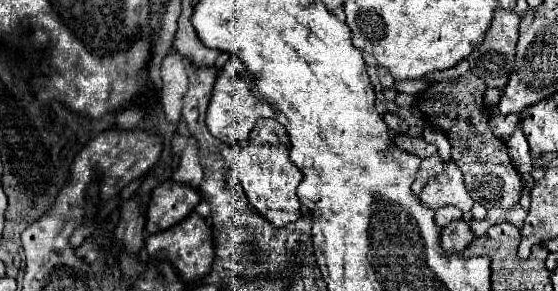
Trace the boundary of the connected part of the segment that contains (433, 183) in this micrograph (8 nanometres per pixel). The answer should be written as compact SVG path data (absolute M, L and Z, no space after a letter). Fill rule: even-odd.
M452 160L446 162L446 168L440 176L428 180L424 190L420 192L420 200L426 206L430 206L432 210L450 204L450 206L460 208L462 212L470 212L470 208L474 204L474 200L470 198L466 186L464 186L462 172Z

